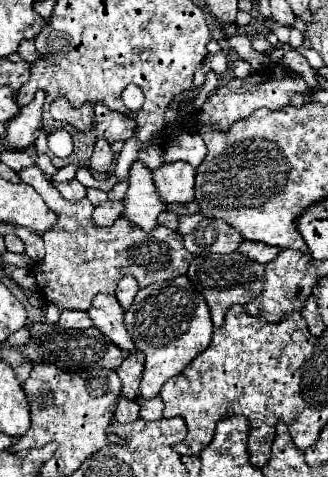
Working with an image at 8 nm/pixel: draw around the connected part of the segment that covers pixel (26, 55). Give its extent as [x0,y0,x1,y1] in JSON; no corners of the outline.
[19,40,41,62]

